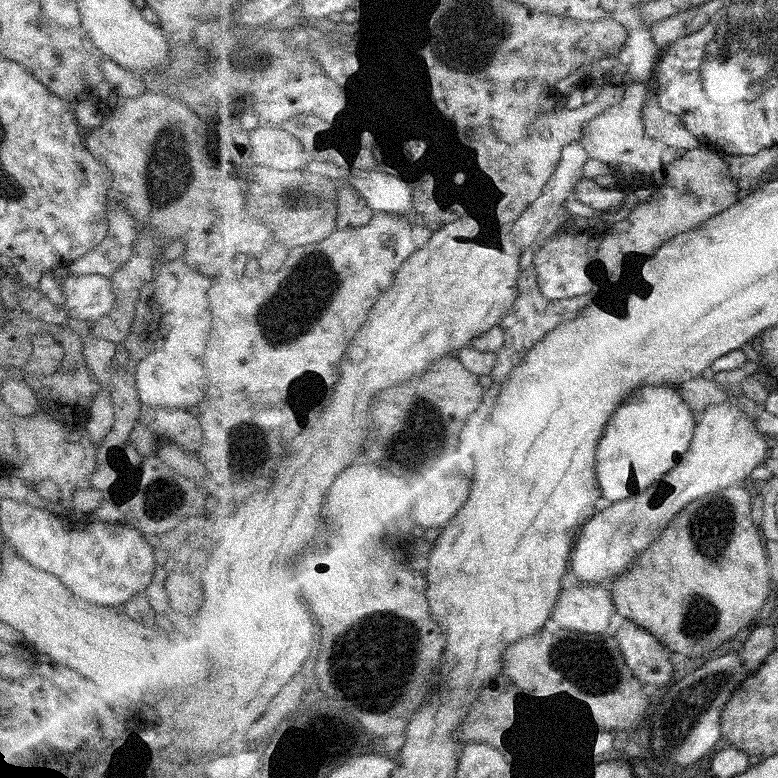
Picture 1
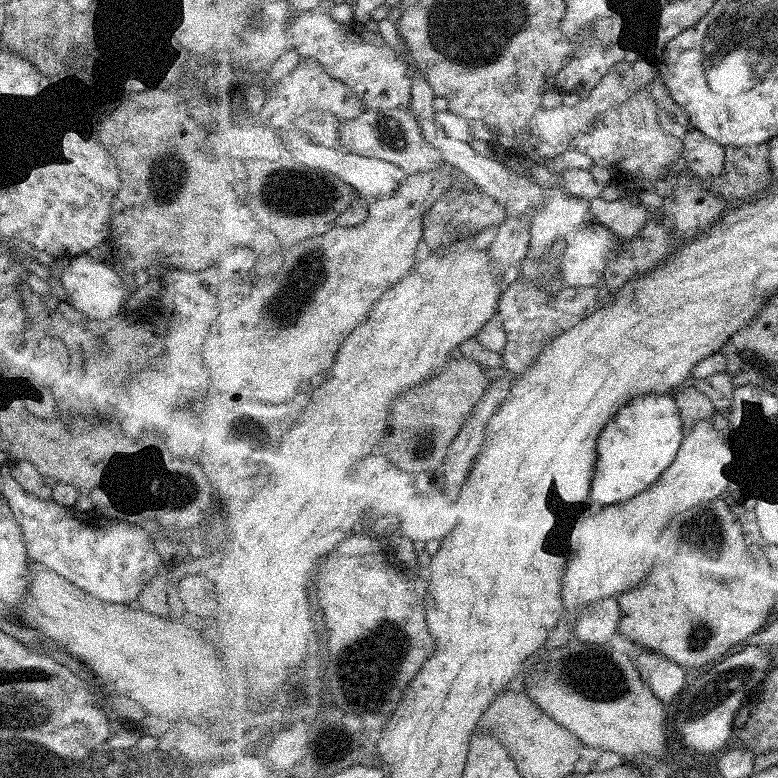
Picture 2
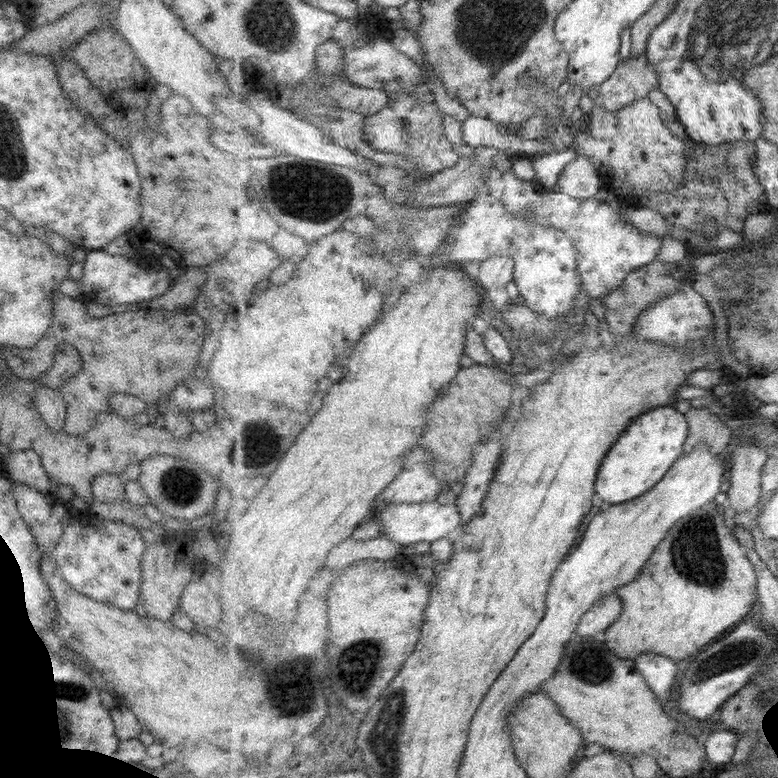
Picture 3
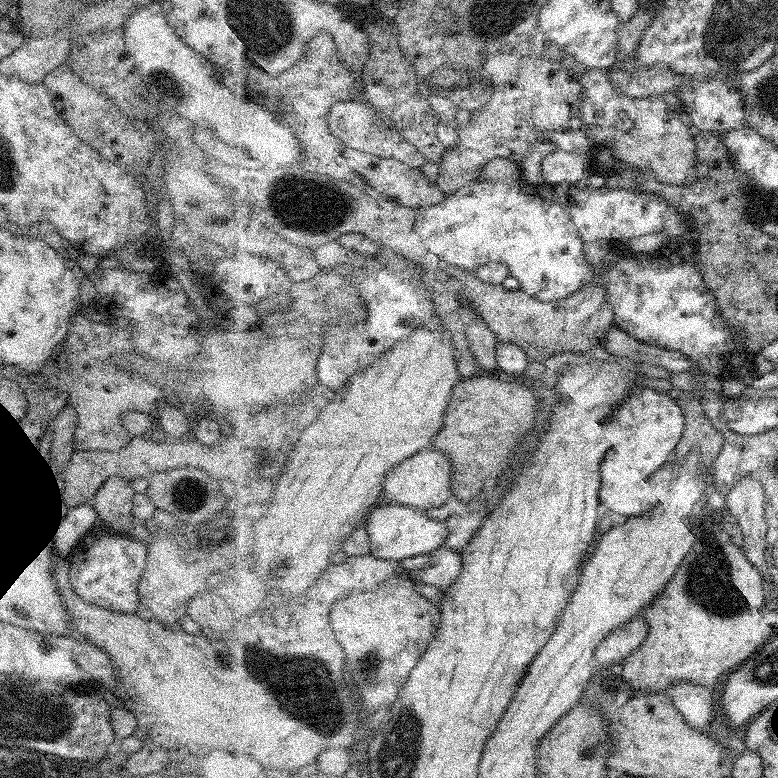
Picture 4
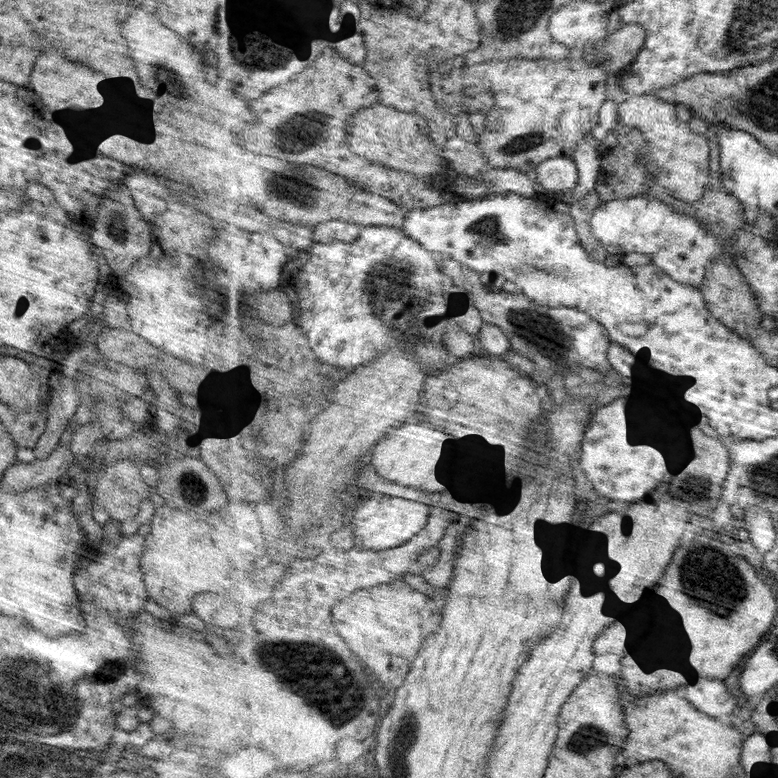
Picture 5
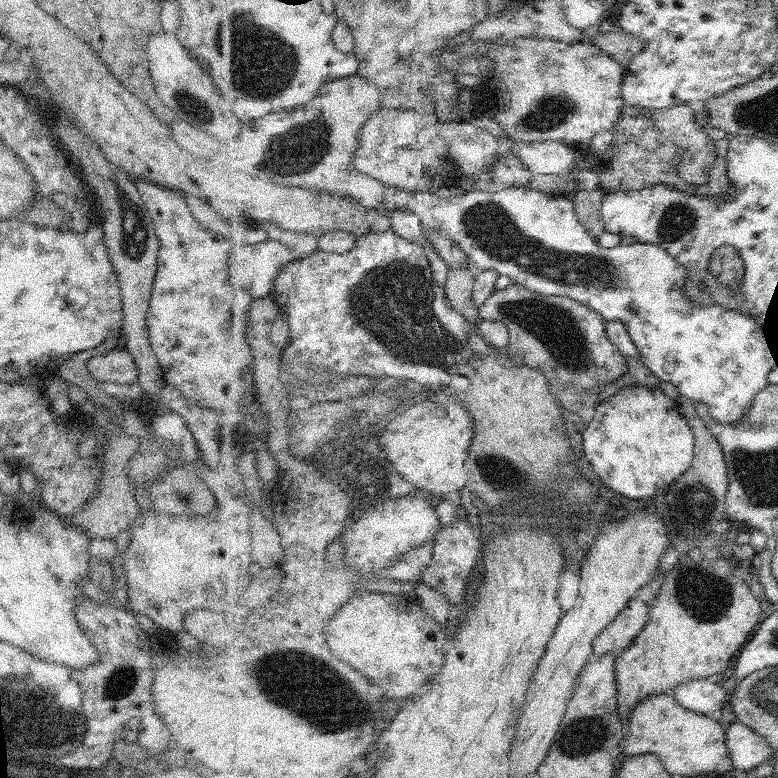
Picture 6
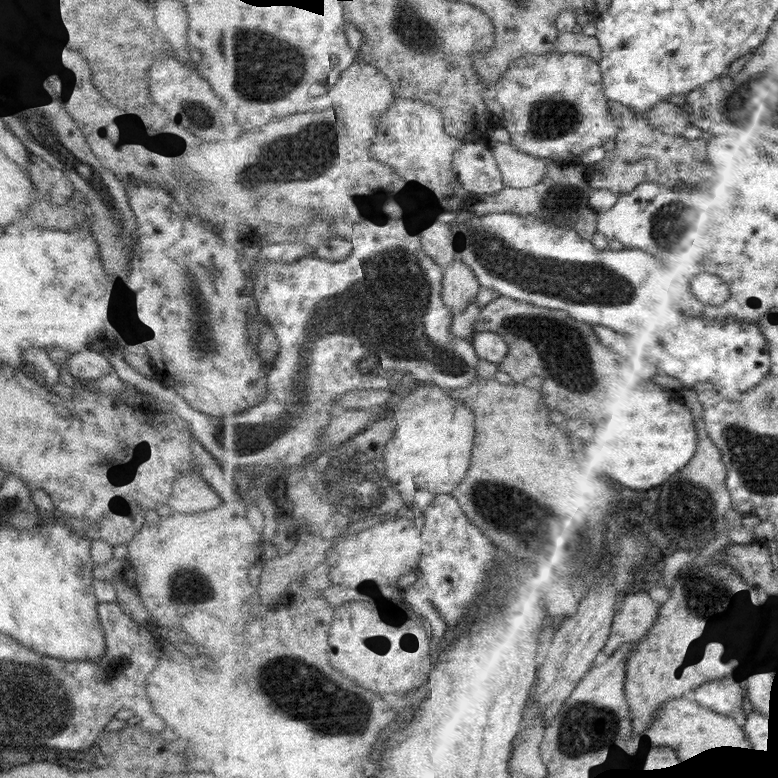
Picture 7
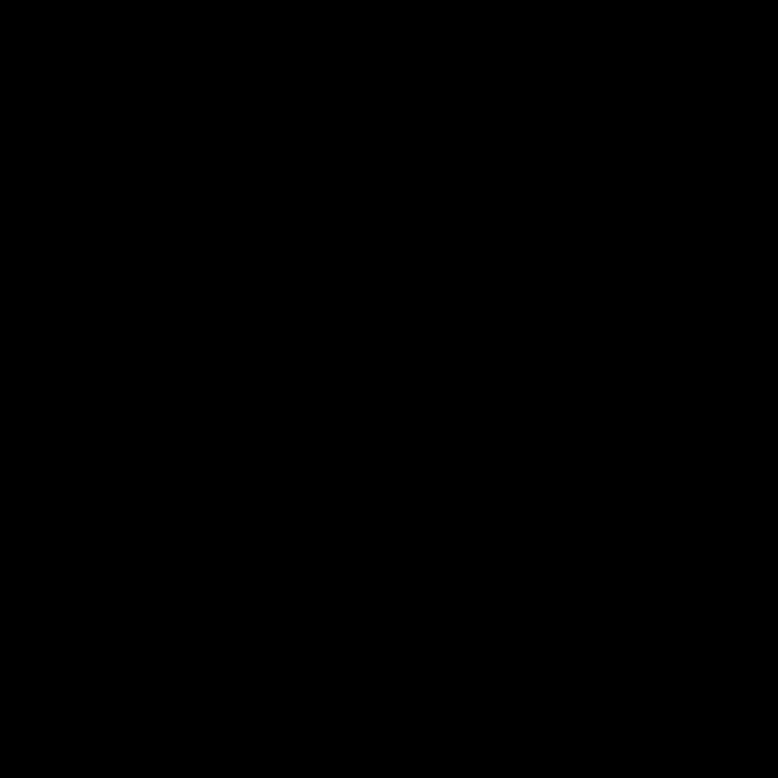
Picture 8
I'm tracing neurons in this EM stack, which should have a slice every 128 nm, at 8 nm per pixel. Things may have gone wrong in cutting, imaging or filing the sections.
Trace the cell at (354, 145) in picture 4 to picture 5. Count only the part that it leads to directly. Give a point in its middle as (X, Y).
(399, 140)

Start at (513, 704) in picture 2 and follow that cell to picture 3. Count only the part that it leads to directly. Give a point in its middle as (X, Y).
(546, 743)

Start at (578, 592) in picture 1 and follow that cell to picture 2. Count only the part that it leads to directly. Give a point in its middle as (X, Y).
(601, 622)

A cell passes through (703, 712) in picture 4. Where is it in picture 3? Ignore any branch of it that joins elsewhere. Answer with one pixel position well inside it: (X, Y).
(662, 673)

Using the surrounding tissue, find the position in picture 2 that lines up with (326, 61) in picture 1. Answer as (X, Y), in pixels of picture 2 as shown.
(325, 55)

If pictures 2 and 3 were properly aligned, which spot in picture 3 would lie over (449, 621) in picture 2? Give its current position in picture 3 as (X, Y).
(447, 615)

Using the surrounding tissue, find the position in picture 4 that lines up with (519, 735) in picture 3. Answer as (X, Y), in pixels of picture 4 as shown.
(531, 757)

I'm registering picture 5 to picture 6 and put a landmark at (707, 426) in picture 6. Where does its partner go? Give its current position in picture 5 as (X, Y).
(704, 433)

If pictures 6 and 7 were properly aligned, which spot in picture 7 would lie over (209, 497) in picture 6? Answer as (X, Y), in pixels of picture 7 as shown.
(214, 498)

